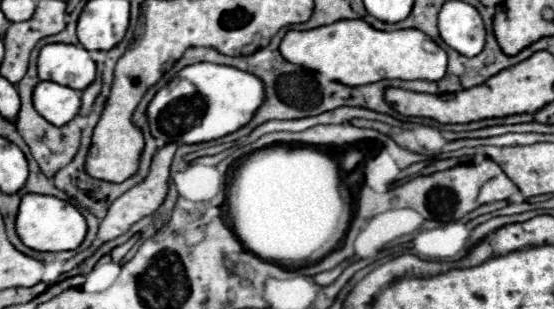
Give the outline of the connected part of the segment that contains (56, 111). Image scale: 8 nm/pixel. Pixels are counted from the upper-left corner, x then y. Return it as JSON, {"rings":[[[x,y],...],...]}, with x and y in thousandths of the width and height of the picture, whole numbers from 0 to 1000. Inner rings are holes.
{"rings":[[[70,265],[60,298],[60,337],[81,388],[99,408],[114,408],[143,369],[146,311],[132,285],[99,265]]]}

